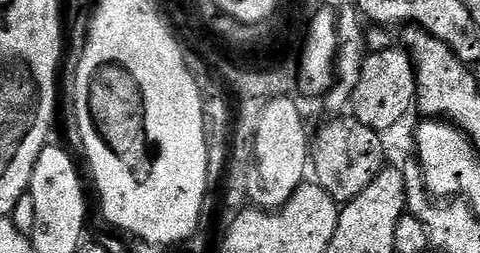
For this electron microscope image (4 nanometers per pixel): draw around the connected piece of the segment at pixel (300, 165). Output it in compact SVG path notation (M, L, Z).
M284 96L281 98L269 98L262 103L261 109L258 113L259 122L255 125L255 157L251 164L251 187L249 188L248 196L250 198L250 205L261 210L279 210L287 201L293 196L293 192L298 186L304 185L306 176L309 174L309 130L307 134L307 126L303 123L303 114L299 111L299 106L294 102L294 97Z

